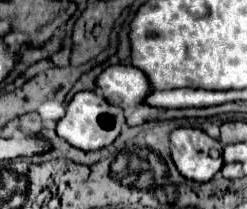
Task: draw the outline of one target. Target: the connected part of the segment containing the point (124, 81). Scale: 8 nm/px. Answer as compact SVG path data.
M107 66L95 78L95 84L103 98L119 108L137 106L149 94L147 76L133 66Z

